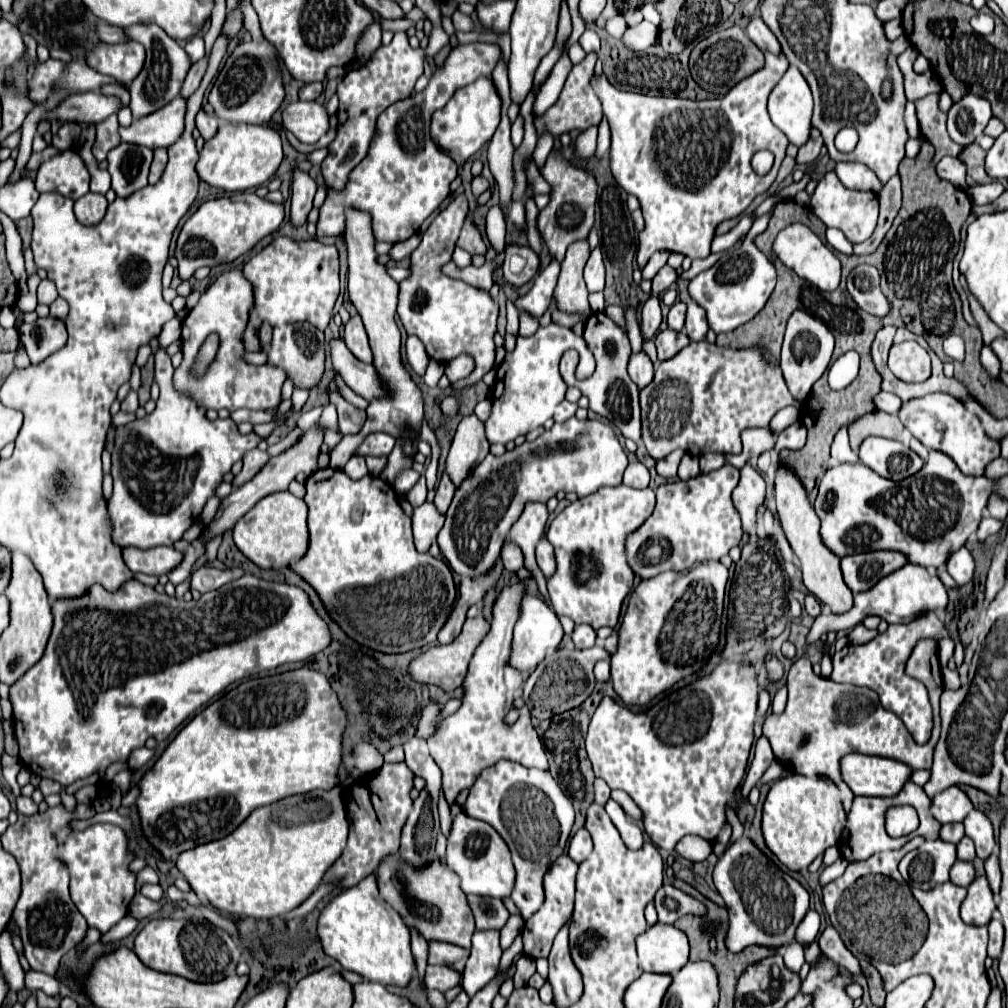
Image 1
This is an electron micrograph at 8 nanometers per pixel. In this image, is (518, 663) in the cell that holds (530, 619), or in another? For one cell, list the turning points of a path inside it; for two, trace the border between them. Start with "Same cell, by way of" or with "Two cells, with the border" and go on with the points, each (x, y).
Same cell, by way of (519, 641)

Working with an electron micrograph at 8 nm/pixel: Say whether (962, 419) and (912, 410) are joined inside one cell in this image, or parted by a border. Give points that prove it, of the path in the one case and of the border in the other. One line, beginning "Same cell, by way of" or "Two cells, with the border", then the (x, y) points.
Same cell, by way of (932, 406)

